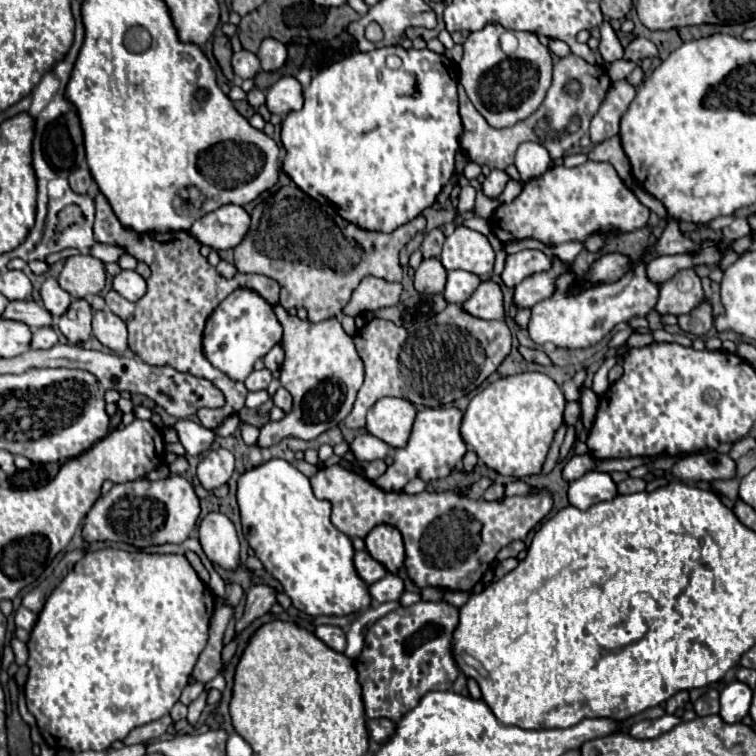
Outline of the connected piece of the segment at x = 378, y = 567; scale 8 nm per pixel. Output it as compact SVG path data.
M355 552L355 568L357 568L357 574L367 582L367 584L373 584L377 580L381 580L387 570L381 562L373 560L369 552Z

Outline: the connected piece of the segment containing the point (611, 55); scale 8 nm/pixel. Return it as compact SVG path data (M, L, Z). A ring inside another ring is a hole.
M601 22L599 24L599 54L605 62L615 62L619 58L623 58L623 46L615 34L615 30L611 28L609 22Z

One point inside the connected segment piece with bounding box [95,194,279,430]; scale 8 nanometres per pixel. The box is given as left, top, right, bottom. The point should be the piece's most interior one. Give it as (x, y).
(183, 290)

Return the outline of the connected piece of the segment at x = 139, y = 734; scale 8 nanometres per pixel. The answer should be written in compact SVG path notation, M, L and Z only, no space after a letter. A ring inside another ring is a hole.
M165 716L163 720L149 722L149 724L145 724L145 726L135 728L135 730L133 730L133 732L131 732L123 742L125 742L127 746L129 746L129 744L147 744L147 742L159 738L161 734L165 734L169 724L171 724L171 718L169 718L169 716Z

